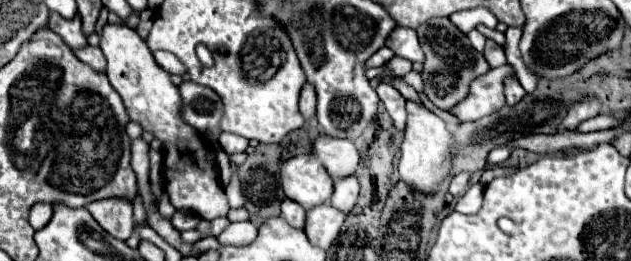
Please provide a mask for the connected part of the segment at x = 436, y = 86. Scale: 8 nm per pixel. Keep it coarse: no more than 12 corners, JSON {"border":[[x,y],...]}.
{"border":[[449,19],[417,27],[423,93],[449,111],[485,57]]}

